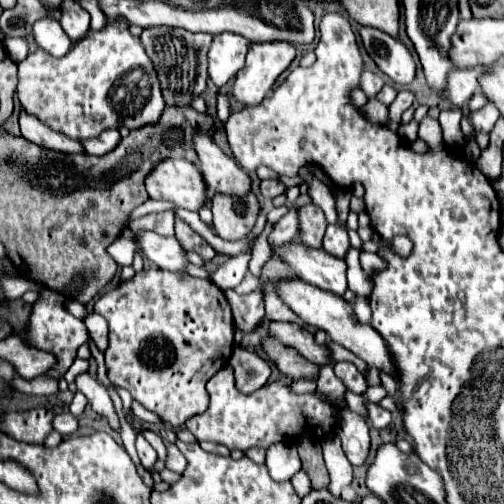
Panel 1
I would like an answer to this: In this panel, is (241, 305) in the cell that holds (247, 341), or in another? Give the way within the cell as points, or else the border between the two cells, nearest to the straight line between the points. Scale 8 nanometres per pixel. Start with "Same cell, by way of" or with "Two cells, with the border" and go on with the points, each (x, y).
Two cells, with the border (245, 334), (254, 331), (254, 329), (258, 327), (261, 320), (264, 318), (264, 315)

